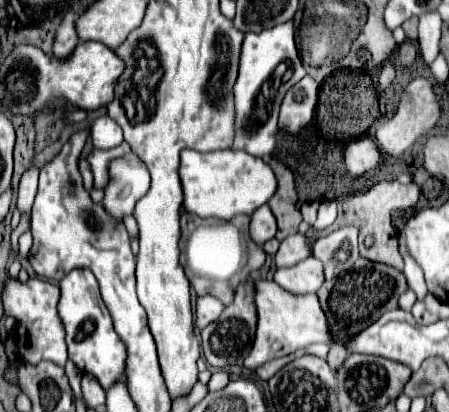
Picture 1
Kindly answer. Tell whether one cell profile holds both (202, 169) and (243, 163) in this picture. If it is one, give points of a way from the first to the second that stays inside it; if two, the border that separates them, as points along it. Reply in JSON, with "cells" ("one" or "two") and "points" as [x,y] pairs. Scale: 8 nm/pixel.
{"cells":"one","points":[[223,174]]}

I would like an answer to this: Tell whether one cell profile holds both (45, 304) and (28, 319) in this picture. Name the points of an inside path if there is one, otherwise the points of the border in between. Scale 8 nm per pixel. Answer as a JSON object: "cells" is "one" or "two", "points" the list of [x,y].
{"cells":"one","points":[[36,311]]}

